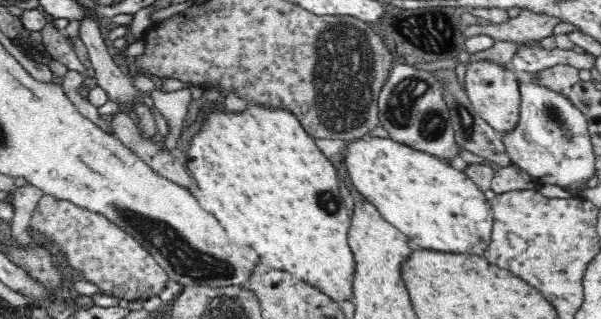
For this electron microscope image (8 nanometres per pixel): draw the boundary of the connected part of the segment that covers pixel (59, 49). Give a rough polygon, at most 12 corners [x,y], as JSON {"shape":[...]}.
{"shape":[[47,21],[41,44],[52,61],[83,77],[81,98],[88,101],[90,87],[84,84],[88,69],[69,45],[67,36]]}

